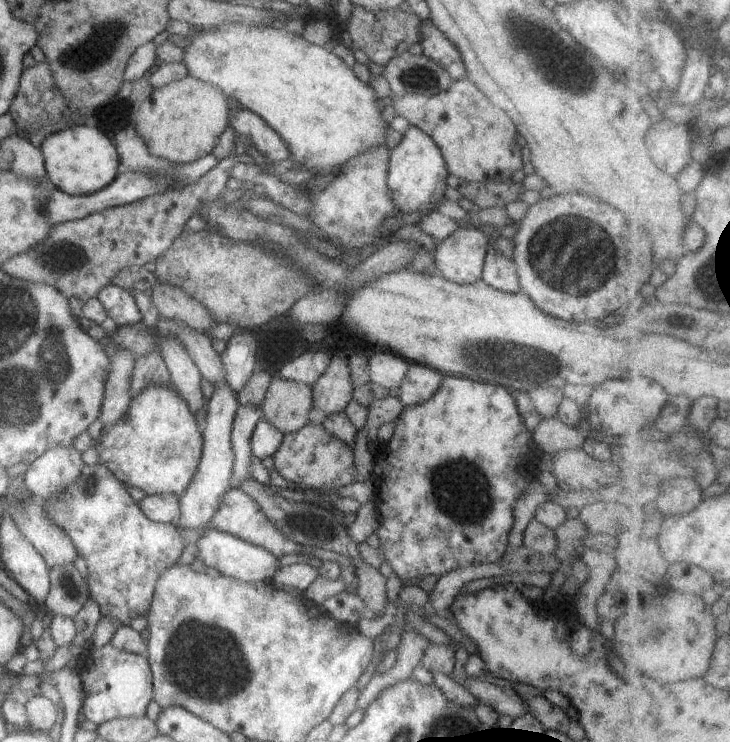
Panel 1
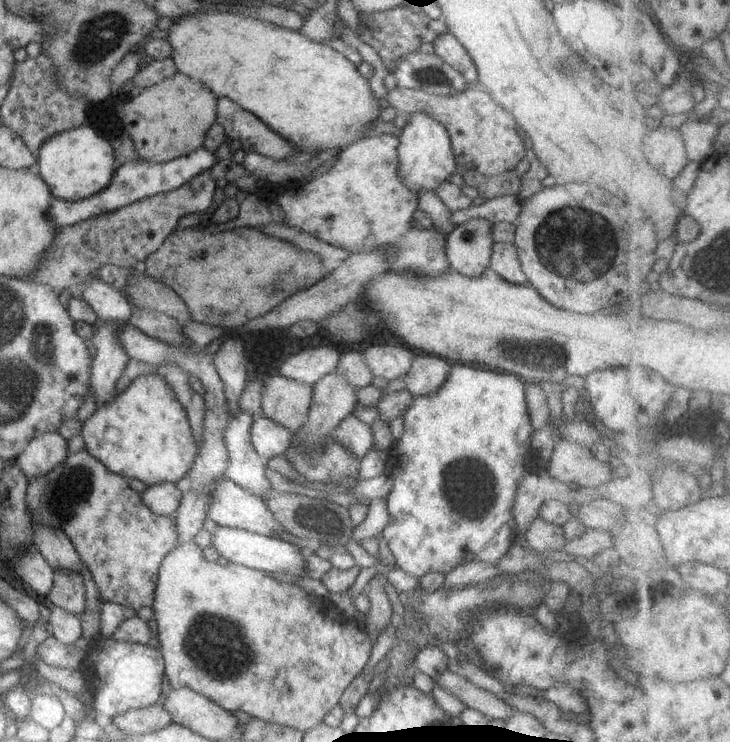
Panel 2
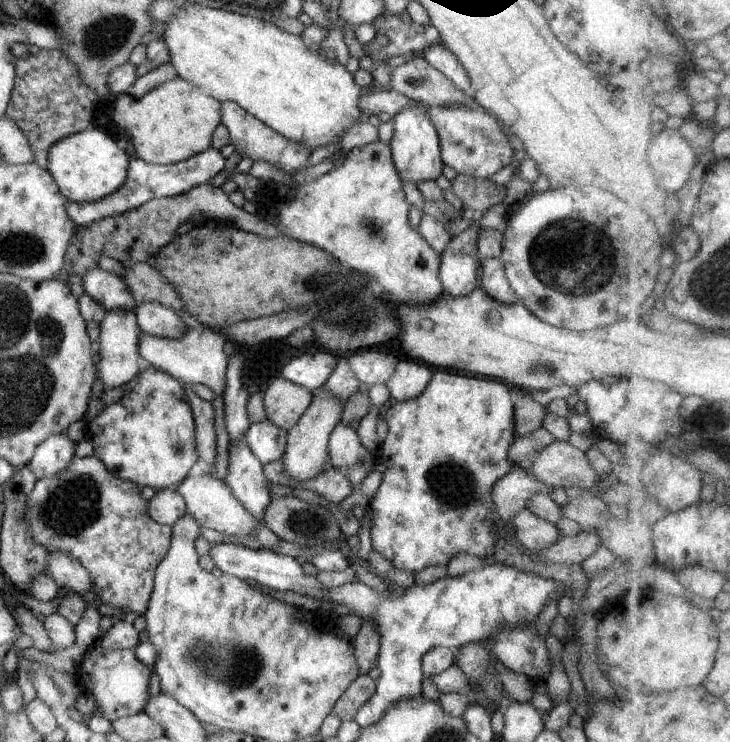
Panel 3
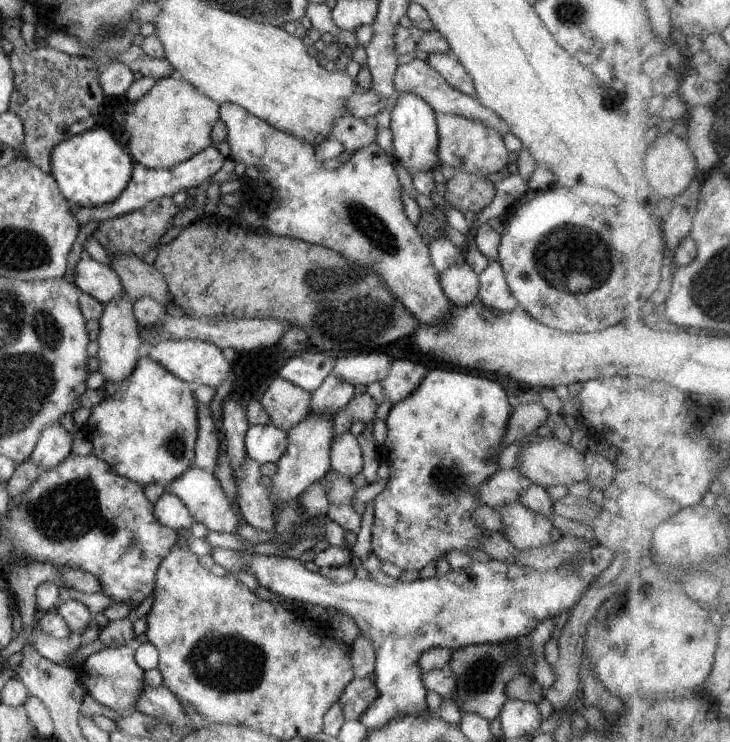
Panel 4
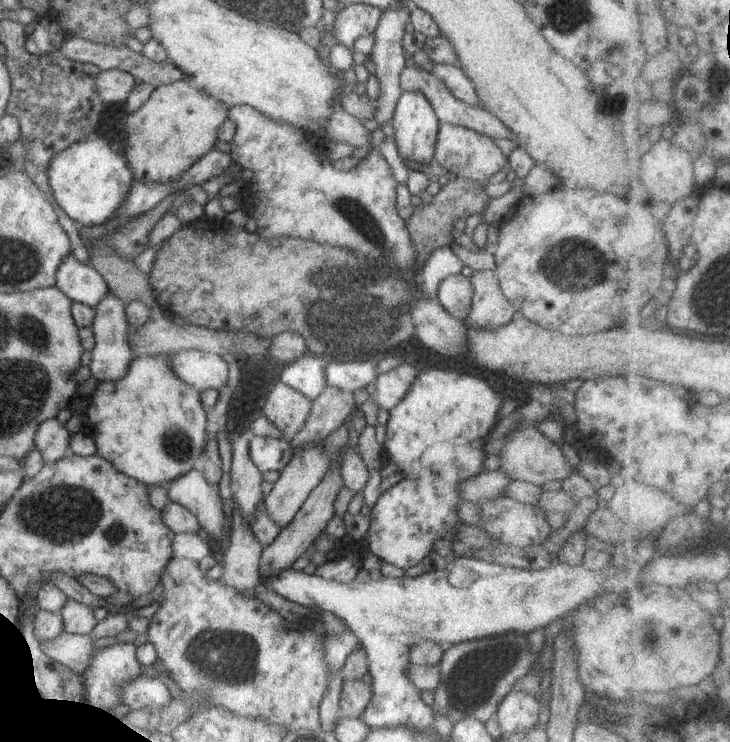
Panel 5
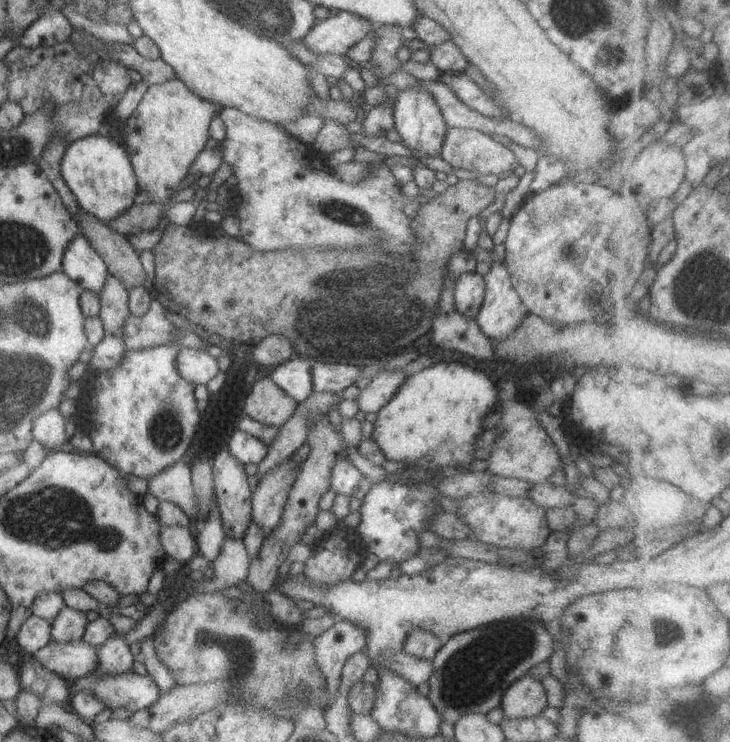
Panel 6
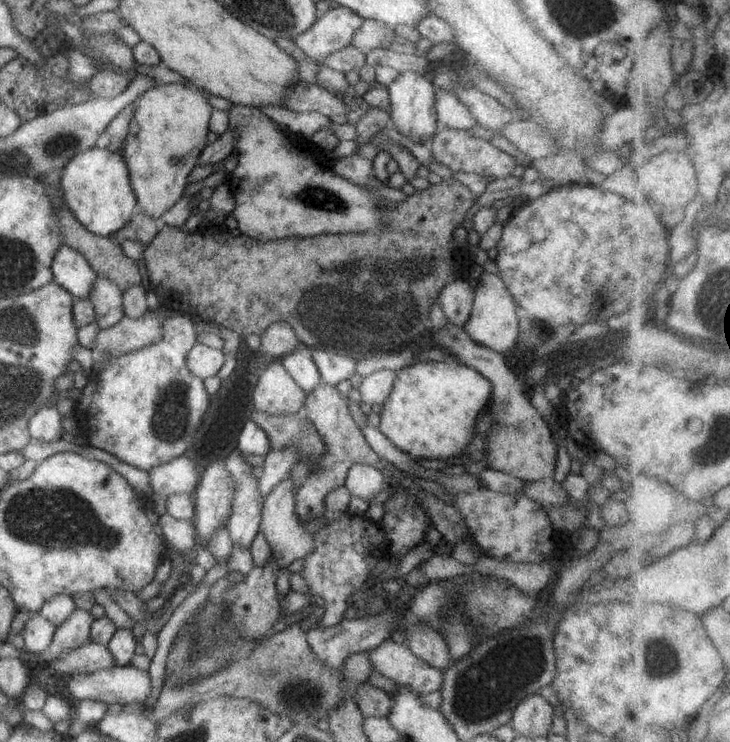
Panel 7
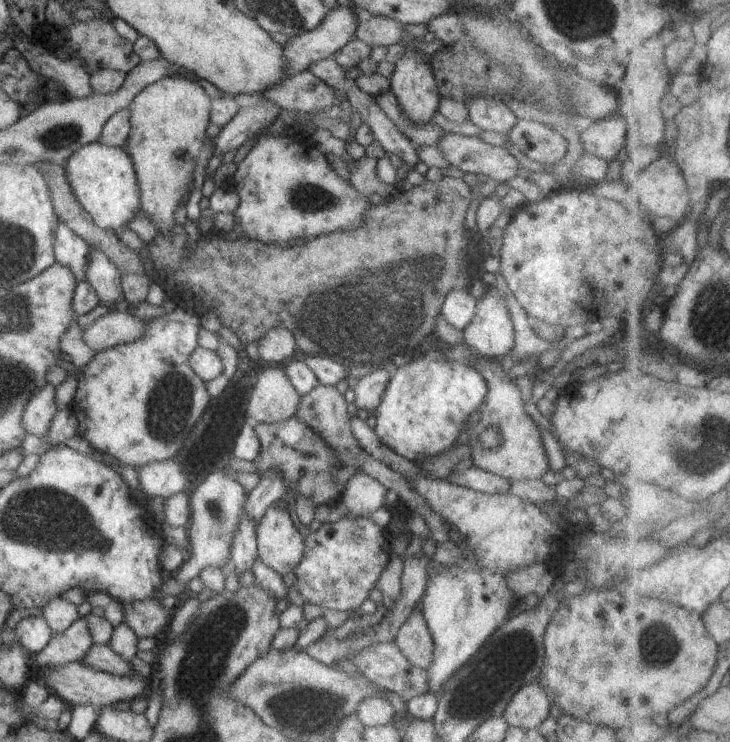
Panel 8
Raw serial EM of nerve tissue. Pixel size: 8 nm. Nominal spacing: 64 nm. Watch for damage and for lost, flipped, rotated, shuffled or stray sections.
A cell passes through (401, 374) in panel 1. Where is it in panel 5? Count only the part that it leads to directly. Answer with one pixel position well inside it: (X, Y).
(350, 378)

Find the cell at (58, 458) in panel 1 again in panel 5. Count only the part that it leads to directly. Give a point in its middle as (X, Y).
(53, 440)

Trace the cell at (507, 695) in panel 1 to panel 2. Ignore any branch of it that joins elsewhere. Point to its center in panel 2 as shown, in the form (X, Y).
(471, 696)

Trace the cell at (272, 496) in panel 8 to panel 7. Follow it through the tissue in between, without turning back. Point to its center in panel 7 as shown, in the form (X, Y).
(278, 463)

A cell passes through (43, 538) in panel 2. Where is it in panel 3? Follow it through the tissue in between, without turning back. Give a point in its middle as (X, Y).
(65, 569)

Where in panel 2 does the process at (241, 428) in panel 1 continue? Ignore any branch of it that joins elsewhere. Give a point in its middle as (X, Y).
(247, 465)

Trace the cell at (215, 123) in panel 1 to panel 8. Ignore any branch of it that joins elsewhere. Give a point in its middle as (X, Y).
(169, 120)

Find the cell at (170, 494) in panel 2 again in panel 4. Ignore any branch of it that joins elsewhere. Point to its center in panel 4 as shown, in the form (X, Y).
(169, 511)

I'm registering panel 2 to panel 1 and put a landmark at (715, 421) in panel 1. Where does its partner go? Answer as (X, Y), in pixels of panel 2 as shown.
(711, 414)

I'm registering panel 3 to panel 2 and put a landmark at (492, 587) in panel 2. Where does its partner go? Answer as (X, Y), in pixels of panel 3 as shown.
(490, 585)

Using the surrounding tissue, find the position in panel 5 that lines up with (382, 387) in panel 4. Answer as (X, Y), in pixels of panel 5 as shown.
(382, 390)

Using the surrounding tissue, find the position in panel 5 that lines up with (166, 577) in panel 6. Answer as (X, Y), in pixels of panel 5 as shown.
(173, 577)

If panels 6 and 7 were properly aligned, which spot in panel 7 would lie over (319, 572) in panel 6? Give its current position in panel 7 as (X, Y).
(328, 567)

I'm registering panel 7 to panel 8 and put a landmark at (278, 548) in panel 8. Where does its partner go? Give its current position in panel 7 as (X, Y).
(278, 539)

